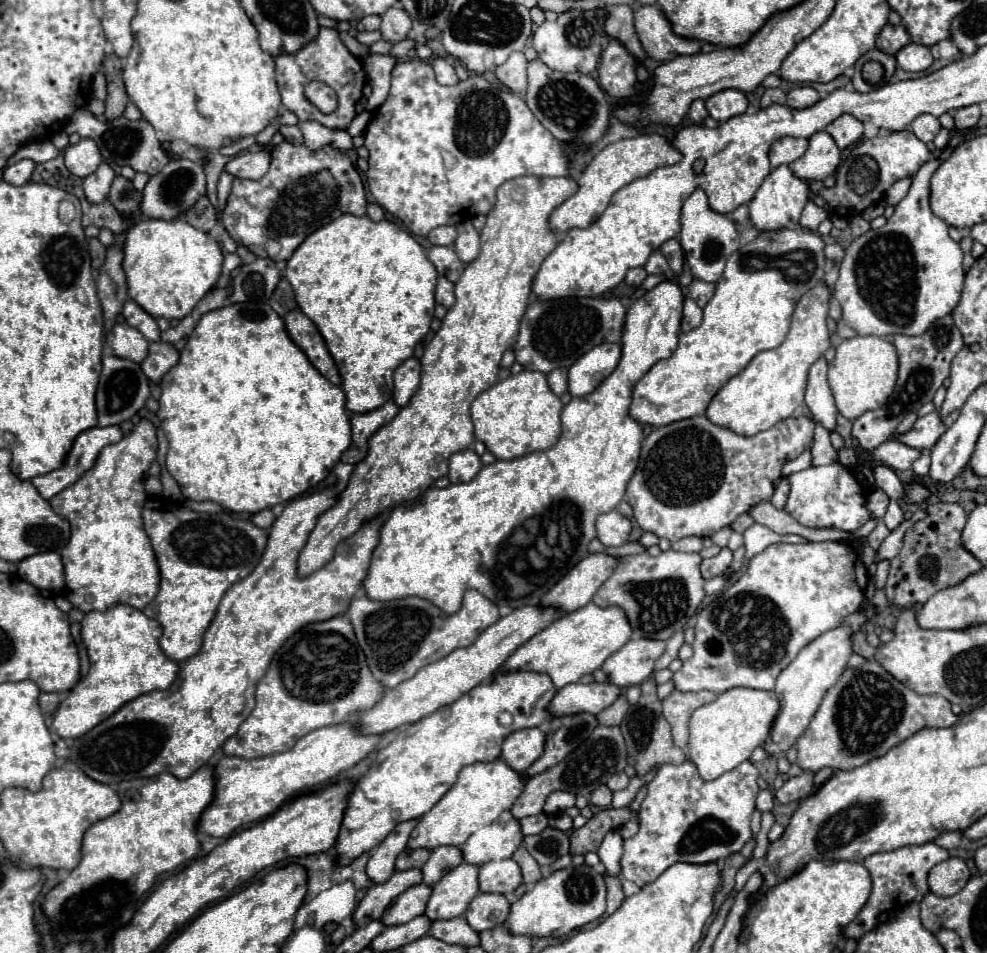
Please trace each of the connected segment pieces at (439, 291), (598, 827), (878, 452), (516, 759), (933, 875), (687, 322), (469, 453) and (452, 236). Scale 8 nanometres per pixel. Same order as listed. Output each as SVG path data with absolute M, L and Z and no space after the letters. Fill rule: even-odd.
M438 277L438 285L434 291L436 303L444 305L446 309L454 305L454 283L450 283L446 277Z
M602 809L598 811L584 827L570 833L570 853L586 855L588 851L598 851L604 835L612 829L618 829L620 823L636 819L636 811L630 809Z
M888 439L880 447L876 447L872 451L872 455L874 455L874 459L884 461L894 471L906 471L920 457L920 451L918 449L912 449L912 447L906 447L904 443L898 443L898 441Z
M538 727L514 731L504 739L500 757L510 769L522 773L542 755L544 741L546 741L546 735Z
M950 857L948 861L942 861L930 869L928 885L934 895L950 897L956 895L970 879L970 871L966 863L958 857Z
M684 299L684 315L682 315L682 331L692 331L702 323L702 309L694 303L694 299Z
M466 449L466 451L454 453L450 457L450 473L448 473L448 479L452 483L470 481L470 479L474 479L478 475L480 469L482 469L480 457L472 449Z
M436 227L428 233L428 241L432 245L454 245L456 241L456 227Z

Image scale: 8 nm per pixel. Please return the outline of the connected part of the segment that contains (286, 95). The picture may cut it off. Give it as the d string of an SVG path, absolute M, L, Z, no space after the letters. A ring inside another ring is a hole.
M322 27L316 41L308 43L298 53L276 57L276 81L278 81L278 89L282 95L282 105L288 111L296 113L296 117L300 121L318 121L332 129L344 129L356 115L356 103L360 101L362 87L366 83L366 71L364 71L362 63L344 47L338 31ZM310 81L322 81L336 91L336 97L338 97L336 111L322 113L304 97L304 87Z

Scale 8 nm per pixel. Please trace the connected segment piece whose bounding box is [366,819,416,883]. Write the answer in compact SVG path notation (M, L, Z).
M416 819L400 823L376 849L370 851L366 875L372 879L372 883L384 883L386 879L390 879L390 875L394 875L394 861L406 849L414 825Z

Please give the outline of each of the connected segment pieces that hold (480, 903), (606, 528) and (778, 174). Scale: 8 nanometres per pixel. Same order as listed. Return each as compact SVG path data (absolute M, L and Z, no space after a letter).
M478 893L468 905L468 911L464 913L464 917L468 925L480 933L502 925L508 917L508 911L510 911L510 903L506 901L504 895Z
M610 511L596 519L596 529L598 529L598 539L602 541L602 545L620 547L628 541L632 525L618 511Z
M780 165L770 171L770 175L762 181L758 191L754 193L752 201L748 203L748 213L750 213L750 223L756 231L778 231L786 227L798 229L798 219L808 201L808 183L794 177L788 165Z

